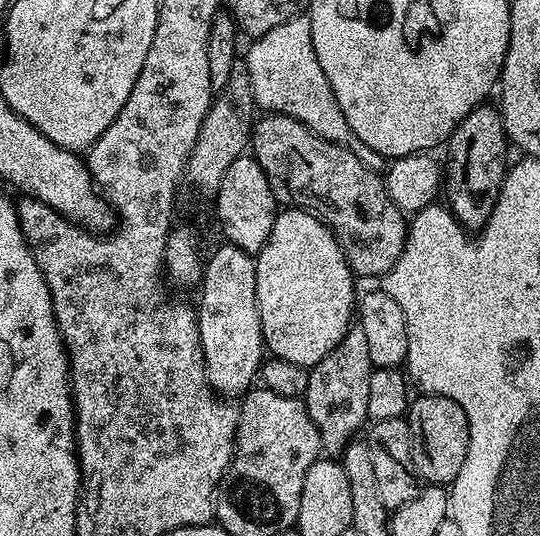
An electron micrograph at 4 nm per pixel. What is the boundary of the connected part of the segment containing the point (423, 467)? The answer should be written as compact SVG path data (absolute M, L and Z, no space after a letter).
M420 393L409 402L406 412L416 474L428 485L451 485L466 461L470 445L470 425L462 405L450 401L450 397Z

